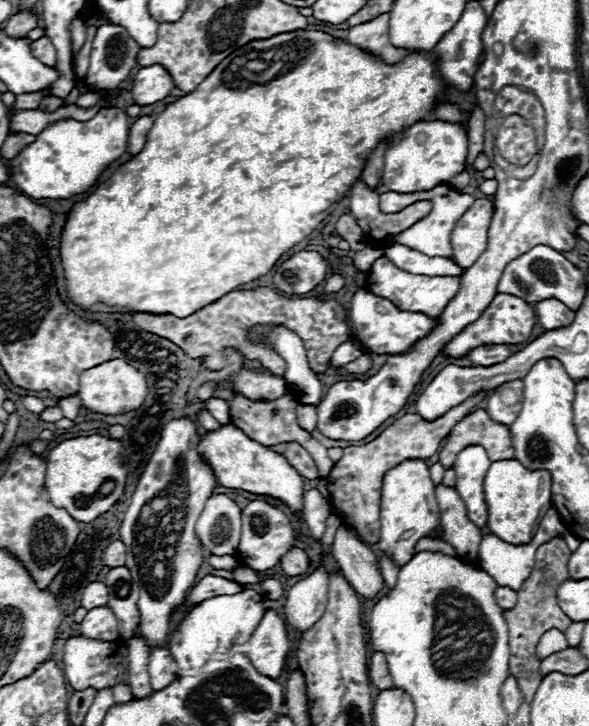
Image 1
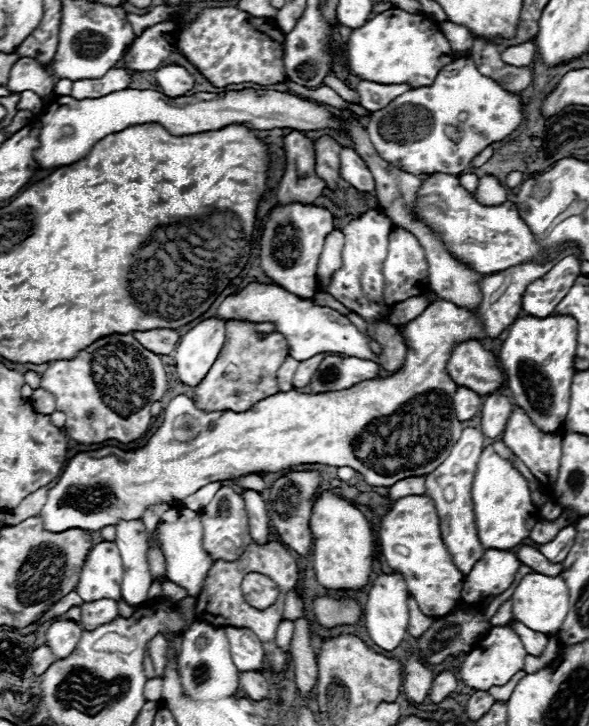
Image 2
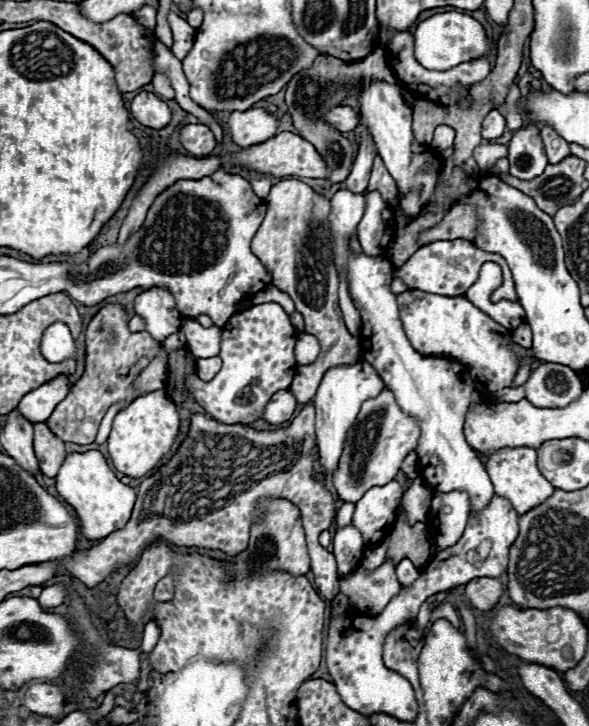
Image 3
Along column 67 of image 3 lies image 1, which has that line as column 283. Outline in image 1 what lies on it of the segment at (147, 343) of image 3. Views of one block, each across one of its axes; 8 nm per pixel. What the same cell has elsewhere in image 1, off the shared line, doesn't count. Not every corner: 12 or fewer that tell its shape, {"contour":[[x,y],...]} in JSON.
{"contour":[[294,394],[272,402],[236,396],[230,420],[250,440],[272,446],[296,440],[320,476],[334,462],[296,422]]}

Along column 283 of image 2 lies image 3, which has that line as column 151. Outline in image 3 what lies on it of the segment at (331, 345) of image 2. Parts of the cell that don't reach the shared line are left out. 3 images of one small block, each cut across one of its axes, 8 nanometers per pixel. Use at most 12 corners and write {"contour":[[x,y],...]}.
{"contour":[[166,288],[138,294],[134,310],[160,342],[182,326]]}

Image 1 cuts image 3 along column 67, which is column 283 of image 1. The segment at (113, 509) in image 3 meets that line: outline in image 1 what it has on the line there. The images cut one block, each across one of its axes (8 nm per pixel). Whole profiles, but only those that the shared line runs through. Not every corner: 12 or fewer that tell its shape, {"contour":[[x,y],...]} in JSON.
{"contour":[[228,424],[198,440],[224,488],[304,506],[302,476]]}

